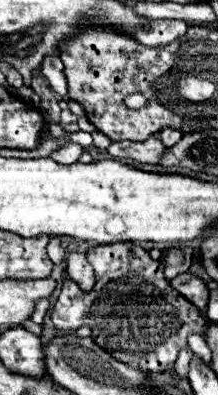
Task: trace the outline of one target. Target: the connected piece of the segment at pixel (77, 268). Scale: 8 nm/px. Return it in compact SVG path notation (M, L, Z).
M68 253L68 275L78 283L78 287L82 291L90 291L96 283L94 279L94 271L90 267L90 263L86 261L84 253Z

